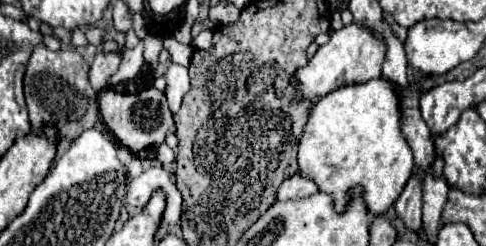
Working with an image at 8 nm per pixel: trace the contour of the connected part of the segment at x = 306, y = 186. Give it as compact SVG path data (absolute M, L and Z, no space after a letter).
M295 173L293 177L285 179L281 183L281 187L277 189L277 201L287 201L287 199L299 199L299 197L307 197L311 193L317 193L319 187L313 183L313 179Z

